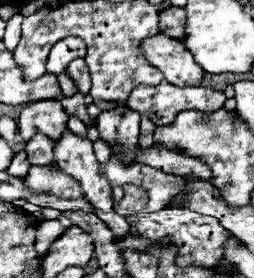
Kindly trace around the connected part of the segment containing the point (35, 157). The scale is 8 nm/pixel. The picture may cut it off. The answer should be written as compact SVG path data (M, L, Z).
M37 134L33 142L27 142L25 152L33 166L55 166L57 164L53 158L53 142L49 142L45 134Z

